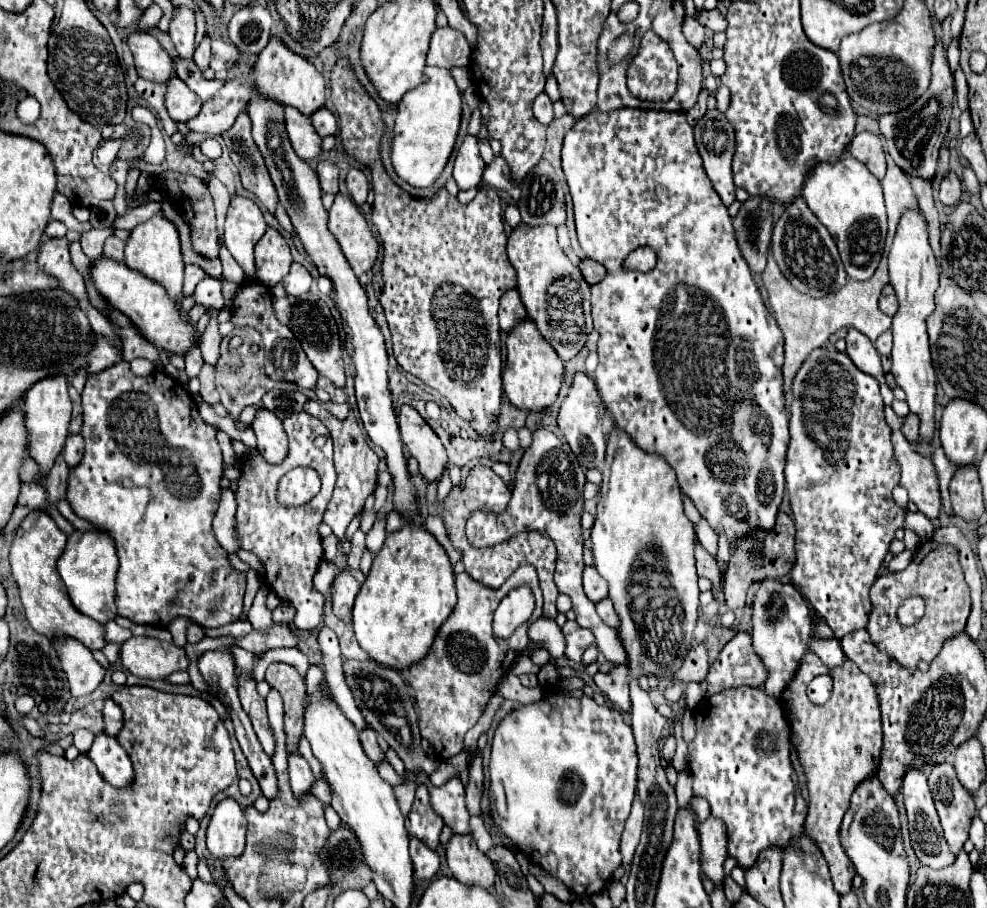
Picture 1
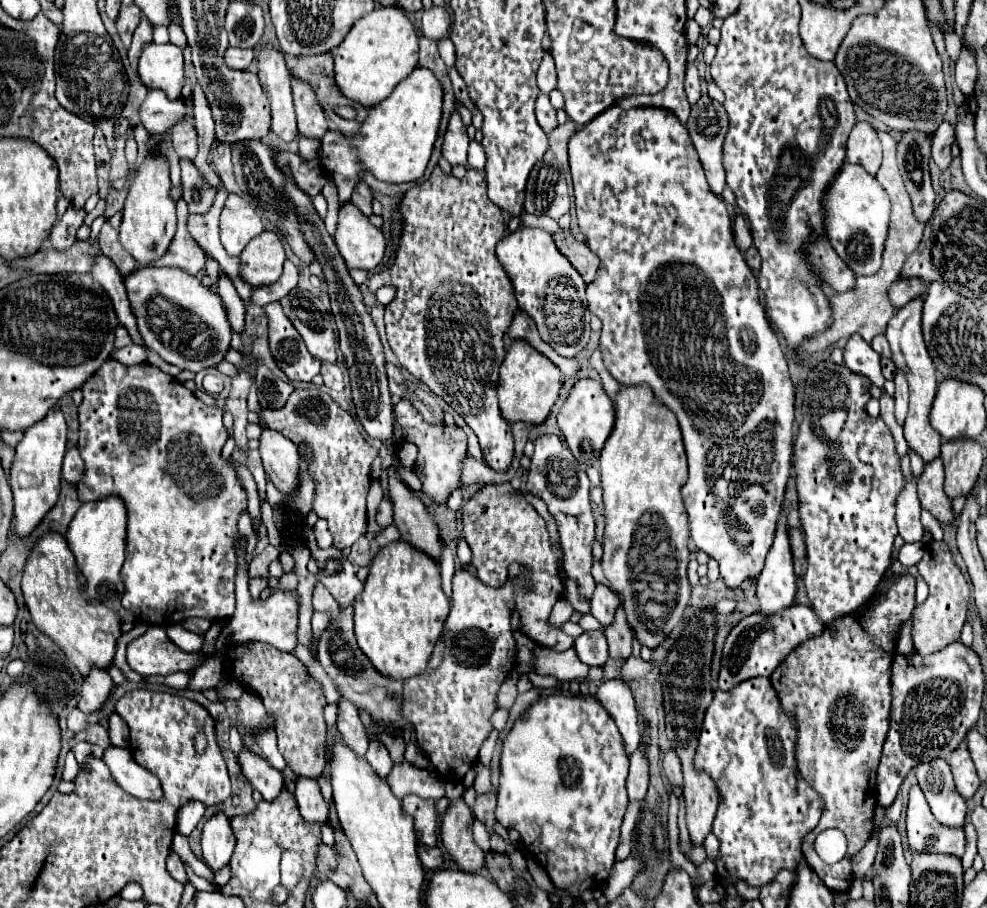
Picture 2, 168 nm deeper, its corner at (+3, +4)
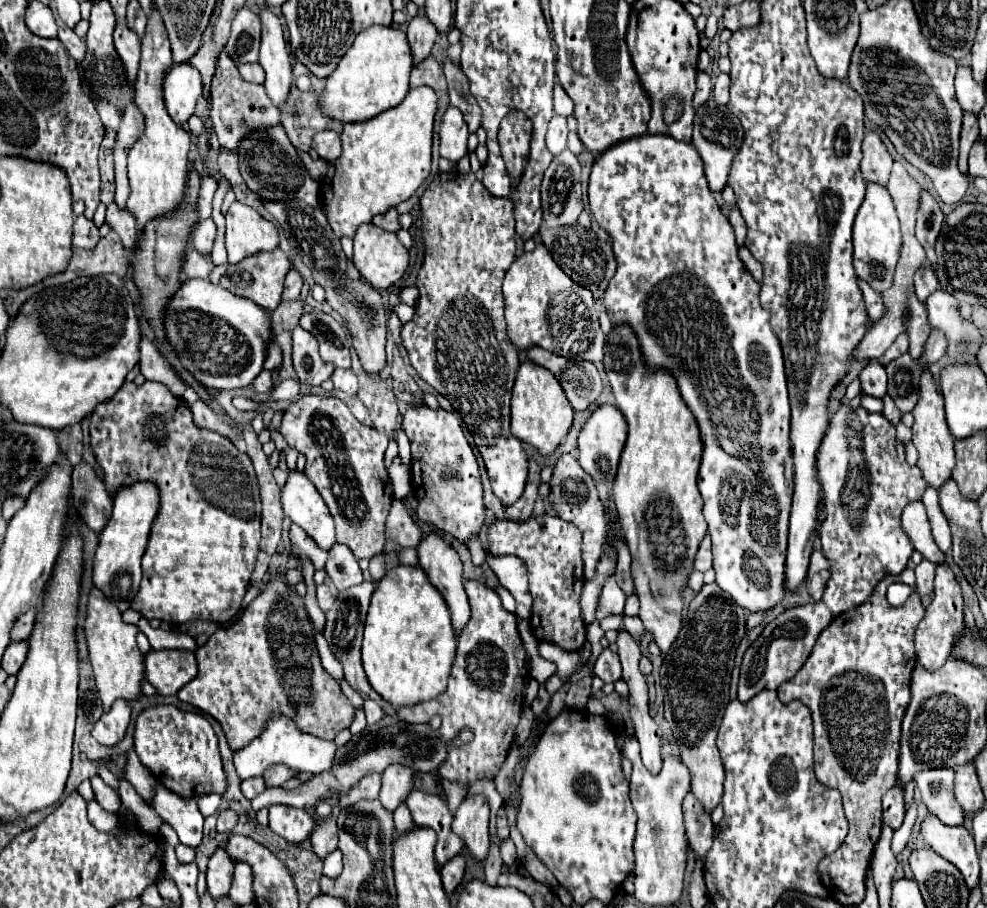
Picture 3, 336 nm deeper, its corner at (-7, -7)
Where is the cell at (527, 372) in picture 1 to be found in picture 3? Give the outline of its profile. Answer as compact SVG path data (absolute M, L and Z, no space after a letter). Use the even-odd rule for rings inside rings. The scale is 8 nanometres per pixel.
M524 361L518 369L514 389L512 389L512 435L528 445L532 445L542 457L550 457L560 441L568 435L574 419L574 409L566 403L562 387L550 371L538 367L536 363Z

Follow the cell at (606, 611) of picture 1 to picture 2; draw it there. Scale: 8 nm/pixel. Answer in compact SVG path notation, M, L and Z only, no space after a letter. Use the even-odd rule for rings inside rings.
M618 608L610 626L606 626L610 658L628 658L632 654L632 630L626 622L624 610Z

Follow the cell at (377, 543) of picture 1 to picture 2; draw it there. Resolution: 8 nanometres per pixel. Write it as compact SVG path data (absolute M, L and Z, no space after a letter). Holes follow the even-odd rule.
M384 498L384 500L380 502L378 512L376 512L376 522L378 522L380 526L392 524L392 504L390 504L388 498Z

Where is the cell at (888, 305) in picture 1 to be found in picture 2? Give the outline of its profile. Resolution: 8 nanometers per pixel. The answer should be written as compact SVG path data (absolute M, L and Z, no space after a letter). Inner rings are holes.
M898 278L888 290L888 300L894 308L902 308L908 300L912 300L912 296L920 294L920 288L926 288L920 278Z

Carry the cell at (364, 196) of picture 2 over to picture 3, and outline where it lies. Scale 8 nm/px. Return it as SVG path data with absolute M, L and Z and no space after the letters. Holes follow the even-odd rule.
M390 209L384 215L376 215L372 219L372 223L382 227L382 229L386 229L386 231L398 231L400 229L400 221L398 221L398 211L396 209Z

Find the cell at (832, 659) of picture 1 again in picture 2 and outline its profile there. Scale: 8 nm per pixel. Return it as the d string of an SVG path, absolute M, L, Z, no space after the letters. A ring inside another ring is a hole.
M794 604L788 612L780 612L780 616L762 616L760 612L746 616L740 620L728 634L722 650L722 666L718 676L718 688L728 690L748 678L770 676L776 666L802 642L822 636L824 622L816 616L816 612L808 606Z

